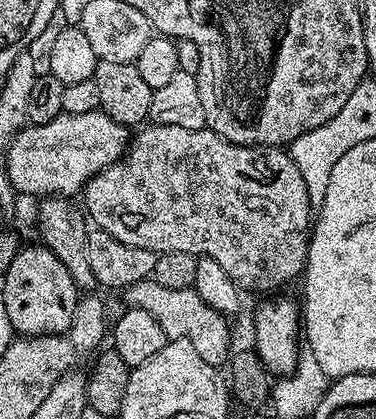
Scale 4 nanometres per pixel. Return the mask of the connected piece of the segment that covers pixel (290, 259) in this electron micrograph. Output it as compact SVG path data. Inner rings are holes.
M150 123L138 132L133 134L132 140L120 160L115 165L110 165L104 171L100 171L86 185L84 213L97 228L108 231L108 235L120 239L120 243L132 243L132 247L144 247L156 254L168 251L188 251L198 257L216 259L216 263L220 263L220 267L224 267L224 271L228 271L228 279L232 279L239 290L255 289L256 292L262 293L258 295L281 290L278 288L288 284L293 277L301 278L303 276L312 232L312 206L308 187L304 183L304 175L300 175L300 167L296 167L296 163L292 163L289 152L285 148L273 145L237 145L231 141L225 141L208 128L189 129L188 127L168 127Z

